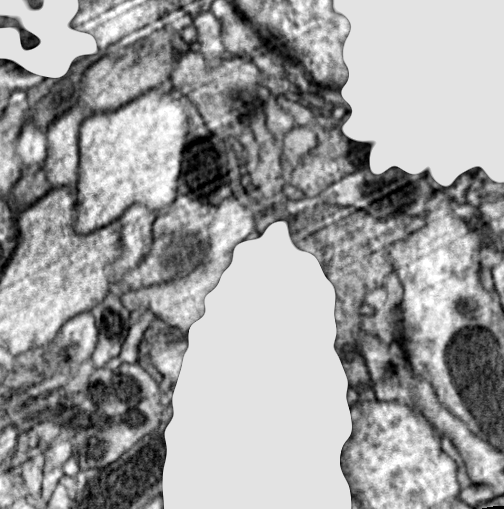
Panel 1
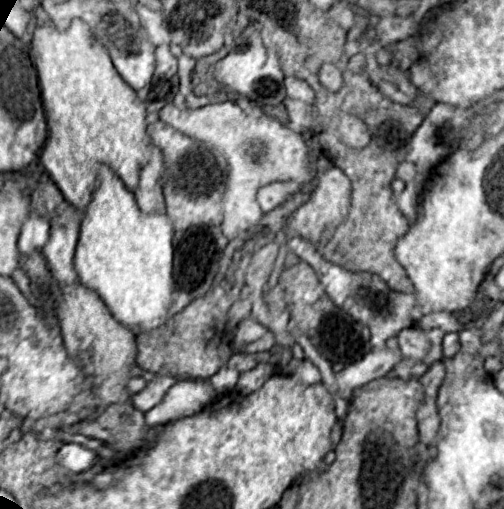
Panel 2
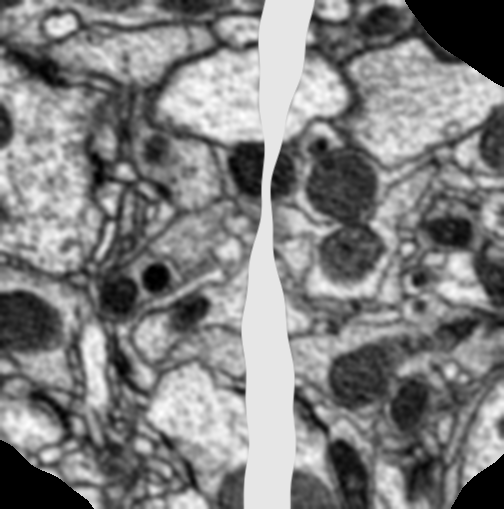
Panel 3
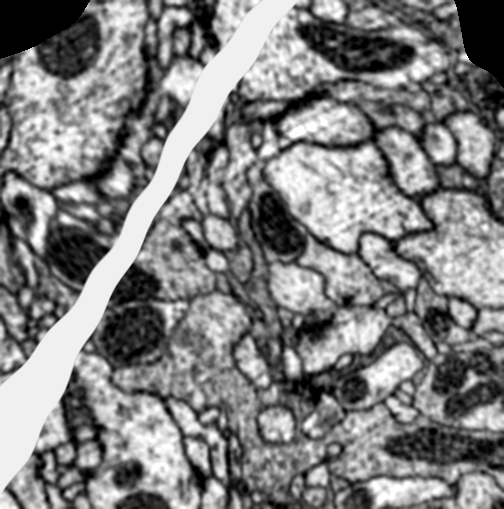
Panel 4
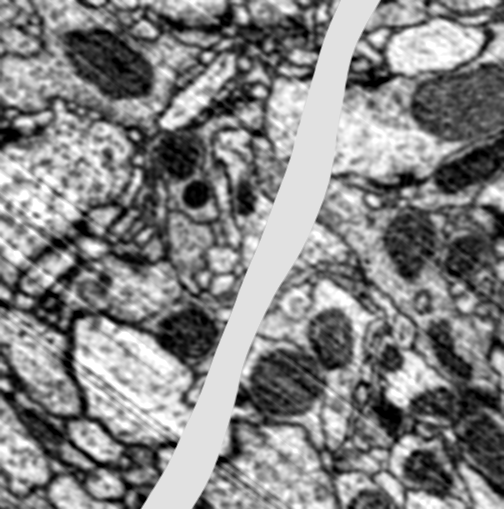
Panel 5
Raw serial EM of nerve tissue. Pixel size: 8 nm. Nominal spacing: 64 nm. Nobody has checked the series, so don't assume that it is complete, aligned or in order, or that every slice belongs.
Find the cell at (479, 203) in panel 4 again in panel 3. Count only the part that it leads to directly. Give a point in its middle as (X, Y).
(409, 104)

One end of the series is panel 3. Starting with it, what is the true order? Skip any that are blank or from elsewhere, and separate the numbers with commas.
3, 5, 2, 1, 4

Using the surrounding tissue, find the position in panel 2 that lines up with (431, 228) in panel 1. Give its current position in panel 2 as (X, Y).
(423, 291)

